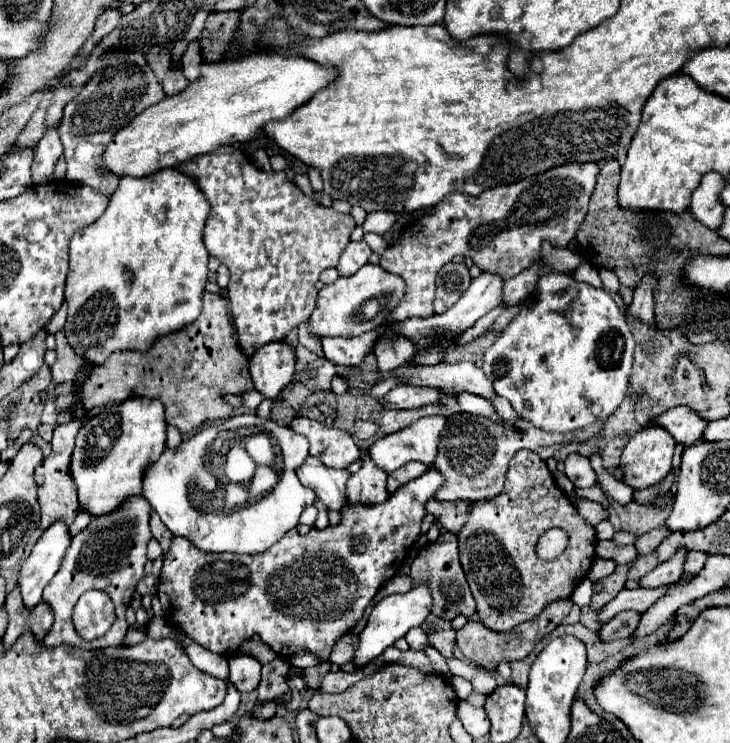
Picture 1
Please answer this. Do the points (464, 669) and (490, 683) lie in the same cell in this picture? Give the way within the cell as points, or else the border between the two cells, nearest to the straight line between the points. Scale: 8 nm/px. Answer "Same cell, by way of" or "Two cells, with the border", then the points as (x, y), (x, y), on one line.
Same cell, by way of (477, 673)

